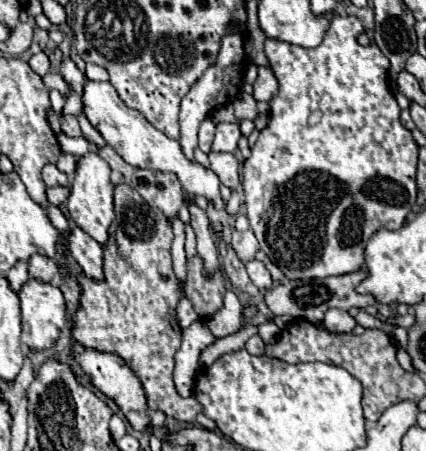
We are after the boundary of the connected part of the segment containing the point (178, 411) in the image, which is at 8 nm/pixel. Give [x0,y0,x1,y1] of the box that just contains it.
[74,184,202,422]

